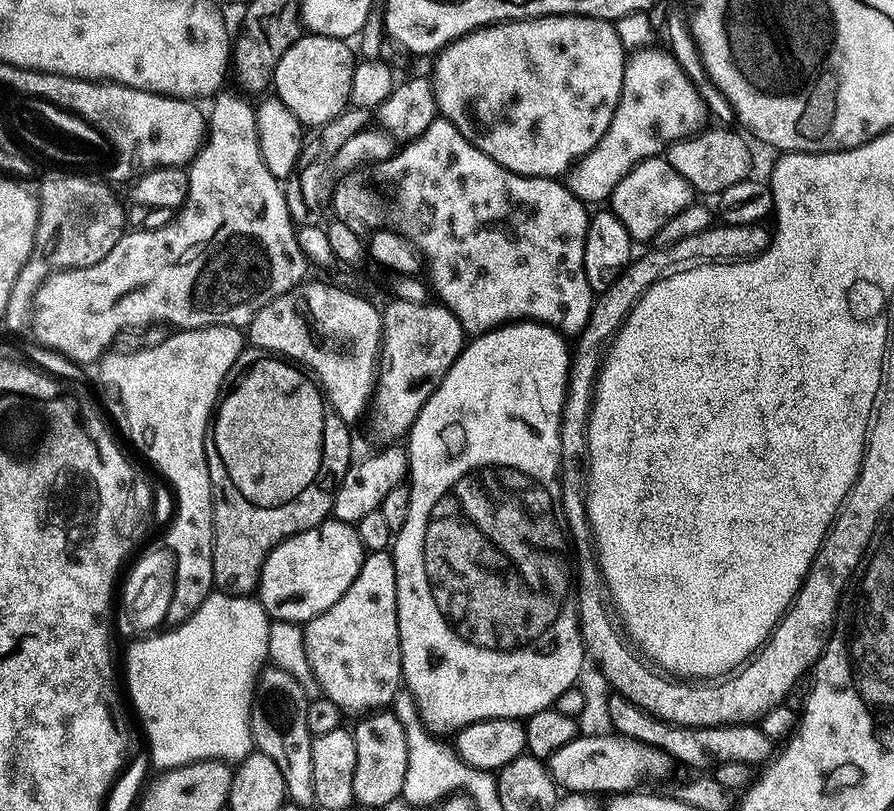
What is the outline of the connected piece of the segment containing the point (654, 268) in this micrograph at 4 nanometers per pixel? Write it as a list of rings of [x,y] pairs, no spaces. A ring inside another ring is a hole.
[[[677,243],[669,248],[654,248],[652,252],[644,256],[635,257],[621,273],[618,279],[610,285],[606,291],[599,293],[593,303],[591,318],[584,330],[579,333],[579,342],[574,346],[574,351],[570,360],[568,394],[564,401],[563,418],[566,421],[564,436],[566,436],[566,446],[571,446],[575,452],[580,452],[586,446],[586,434],[580,426],[587,423],[590,415],[592,393],[595,385],[595,378],[598,374],[600,358],[596,356],[596,350],[600,341],[609,338],[619,329],[625,321],[630,307],[635,305],[636,299],[643,295],[644,291],[652,286],[664,275],[665,269],[674,264],[680,258],[680,245]]]

